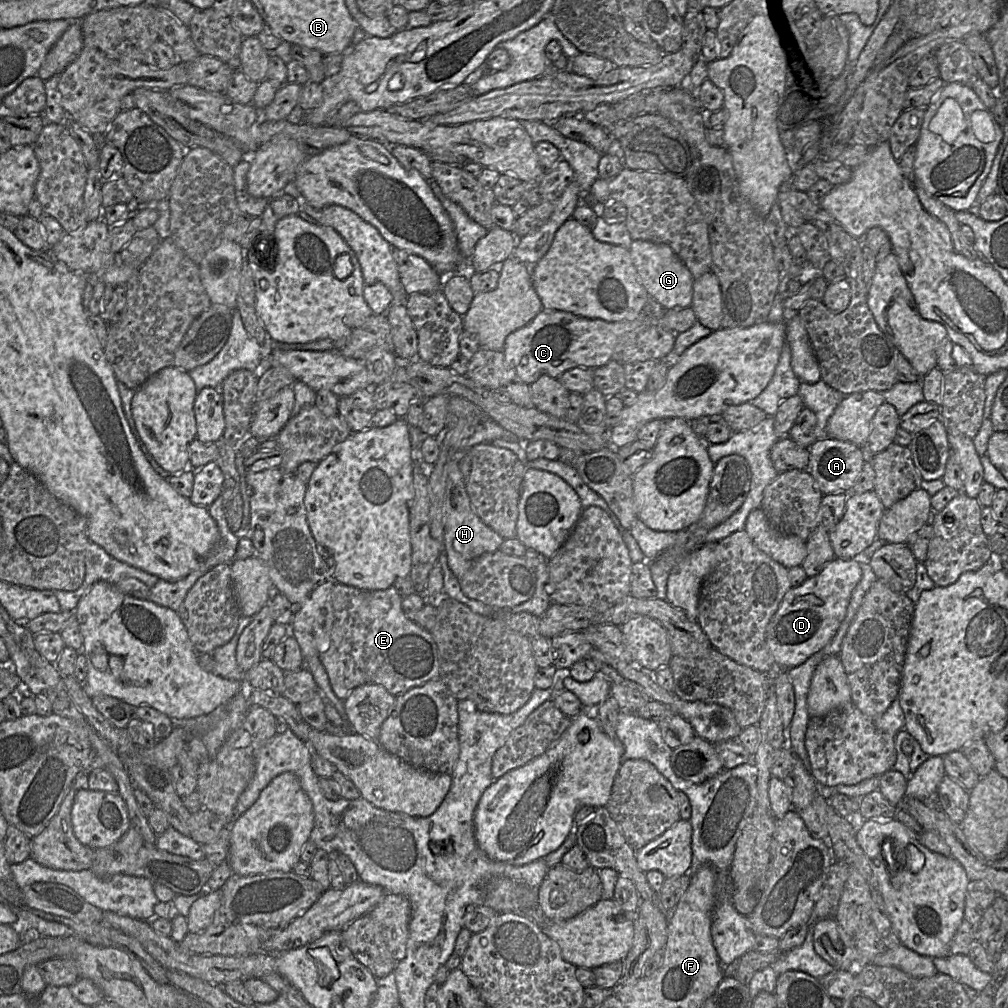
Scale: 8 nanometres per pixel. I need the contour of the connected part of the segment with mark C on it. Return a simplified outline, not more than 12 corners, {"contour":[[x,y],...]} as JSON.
{"contour":[[691,307],[607,322],[542,310],[507,336],[507,364],[527,385],[595,369],[651,325],[682,333]]}

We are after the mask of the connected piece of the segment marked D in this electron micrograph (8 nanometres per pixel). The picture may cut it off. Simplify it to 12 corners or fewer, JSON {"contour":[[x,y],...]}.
{"contour":[[834,558],[784,595],[766,628],[777,669],[836,634],[862,577]]}

